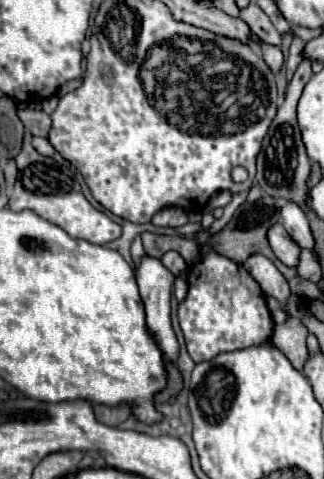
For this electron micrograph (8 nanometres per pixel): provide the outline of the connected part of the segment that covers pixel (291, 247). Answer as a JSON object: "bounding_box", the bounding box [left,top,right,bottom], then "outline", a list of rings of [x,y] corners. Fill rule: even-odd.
{"bounding_box":[268,223,300,267],"outline":[[[274,223],[268,227],[268,243],[274,251],[274,255],[288,267],[296,267],[298,265],[298,257],[300,257],[300,247],[298,243],[288,235],[288,231],[284,229],[282,223]]]}

